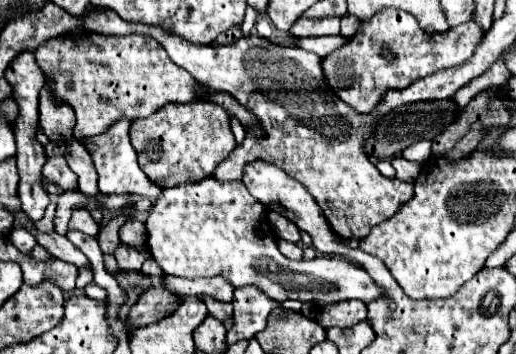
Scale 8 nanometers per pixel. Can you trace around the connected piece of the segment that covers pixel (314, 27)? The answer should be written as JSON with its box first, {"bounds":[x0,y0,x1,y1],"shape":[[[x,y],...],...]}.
{"bounds":[290,18,340,36],"shape":[[[298,18],[290,30],[290,36],[332,36],[340,34],[340,18]]]}

